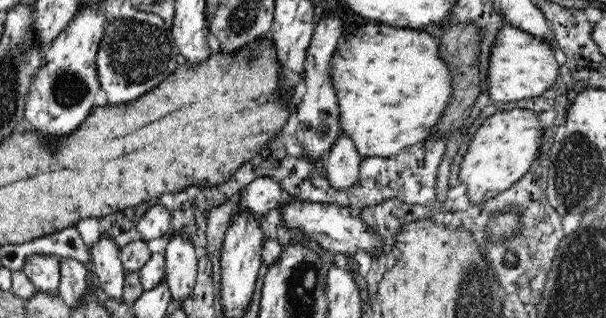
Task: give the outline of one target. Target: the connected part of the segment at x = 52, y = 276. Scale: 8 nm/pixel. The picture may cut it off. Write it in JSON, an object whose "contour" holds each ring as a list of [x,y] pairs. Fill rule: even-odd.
{"contour":[[[32,254],[25,260],[22,271],[35,285],[37,291],[43,291],[49,295],[58,294],[60,283],[59,258]]]}

